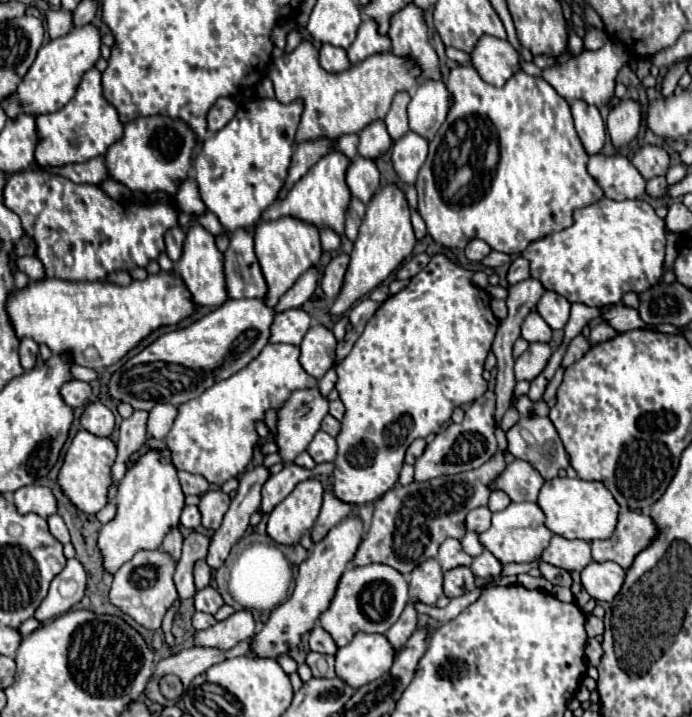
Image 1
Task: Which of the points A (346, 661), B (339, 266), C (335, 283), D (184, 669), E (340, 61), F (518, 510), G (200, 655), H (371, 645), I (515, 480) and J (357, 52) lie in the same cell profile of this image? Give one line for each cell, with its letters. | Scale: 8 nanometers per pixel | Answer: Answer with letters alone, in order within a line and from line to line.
A H
B C
D G
E
F
I
J

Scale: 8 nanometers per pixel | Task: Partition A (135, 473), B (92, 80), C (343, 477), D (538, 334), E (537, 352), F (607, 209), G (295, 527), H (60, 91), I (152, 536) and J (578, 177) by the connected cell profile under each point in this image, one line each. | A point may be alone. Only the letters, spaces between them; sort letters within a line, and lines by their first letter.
A I
B
C
D
E
F
G
H
J

